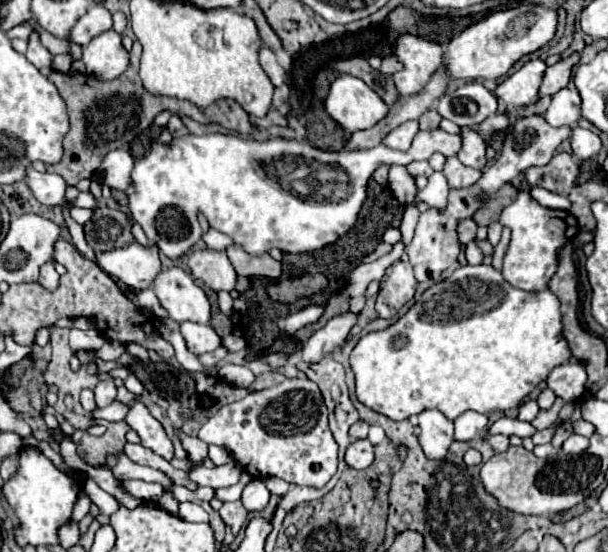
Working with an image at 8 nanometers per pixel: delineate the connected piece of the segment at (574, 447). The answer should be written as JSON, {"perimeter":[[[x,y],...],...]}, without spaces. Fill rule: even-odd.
{"perimeter":[[[572,433],[572,435],[564,441],[562,451],[564,451],[564,453],[568,453],[568,455],[576,455],[576,453],[582,453],[584,449],[588,449],[588,445],[590,445],[588,437],[582,437],[582,435]]]}

